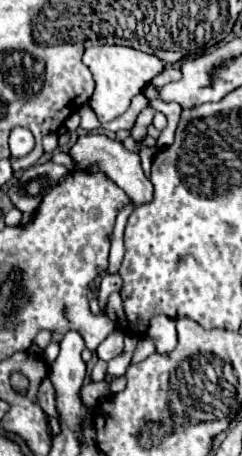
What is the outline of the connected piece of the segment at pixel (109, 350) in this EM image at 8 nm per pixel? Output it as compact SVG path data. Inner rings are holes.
M110 333L98 347L98 357L104 361L114 359L116 355L120 355L124 349L124 335L122 333Z

